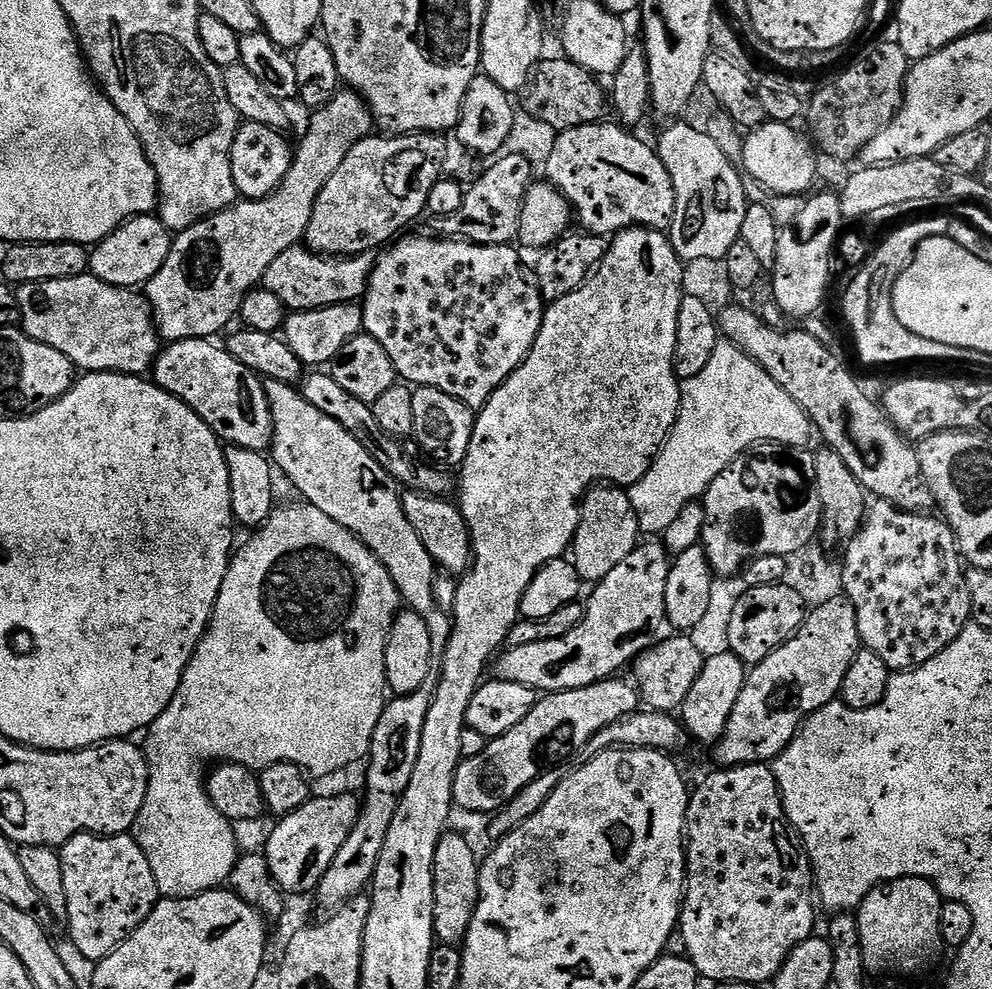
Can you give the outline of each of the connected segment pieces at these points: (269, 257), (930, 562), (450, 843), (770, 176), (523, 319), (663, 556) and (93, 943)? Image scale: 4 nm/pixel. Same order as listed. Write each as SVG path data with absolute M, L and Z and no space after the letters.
M351 90L337 92L333 100L326 102L326 106L315 109L309 116L312 117L300 140L300 148L298 144L298 151L293 155L292 168L275 192L261 200L241 199L231 208L206 216L175 233L172 252L166 262L162 262L162 270L158 270L158 274L154 274L154 278L150 278L146 285L146 299L151 305L152 320L161 341L216 338L232 319L235 321L239 317L245 294L263 281L270 262L274 262L282 250L290 250L305 239L310 226L310 214L314 210L314 202L318 202L318 194L322 194L322 186L334 178L338 166L346 162L346 154L350 154L356 143L374 128L372 115L364 105L364 100Z
M873 499L867 505L859 531L847 541L848 549L842 558L842 596L854 606L861 645L878 654L890 670L897 672L907 672L930 662L972 620L968 577L960 549L956 547L956 536L943 519L924 515L928 514L920 510L907 512L885 500Z
M445 831L434 850L434 936L441 945L463 945L480 901L480 866L472 844L460 832Z
M765 122L747 133L743 171L753 176L768 194L800 196L816 180L817 149L807 135L799 136L792 124Z
M408 236L397 239L383 253L384 257L375 261L372 276L368 280L368 288L362 297L364 310L363 331L373 336L375 340L390 354L390 362L394 362L397 377L412 386L433 388L450 394L450 398L458 398L467 408L479 410L491 398L494 390L502 386L514 374L514 370L526 359L532 351L534 342L538 338L538 330L544 321L546 301L540 294L540 287L536 284L536 277L526 265L520 261L515 247L507 244L471 244L468 240L459 238L437 238L432 236Z
M663 543L637 544L624 561L618 562L593 587L596 589L592 597L584 604L582 622L570 634L501 651L494 664L495 679L522 682L522 686L530 686L538 694L547 694L578 690L615 677L619 668L627 664L629 667L636 657L651 648L657 639L656 631L665 627L666 578L670 578L671 569L670 553Z
M83 832L59 849L66 886L68 936L91 962L105 960L154 910L158 893L150 862L131 835L93 836Z

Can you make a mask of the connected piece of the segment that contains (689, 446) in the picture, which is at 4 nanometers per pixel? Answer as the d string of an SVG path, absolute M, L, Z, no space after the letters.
M722 342L714 350L710 363L702 374L683 381L680 389L680 413L676 415L676 424L668 436L663 448L652 461L650 470L636 484L627 489L630 502L636 511L641 533L656 532L663 534L666 526L682 514L682 510L693 502L699 501L709 486L740 457L756 444L775 442L786 444L790 448L802 448L809 442L808 435L813 435L814 425L808 415L736 344Z

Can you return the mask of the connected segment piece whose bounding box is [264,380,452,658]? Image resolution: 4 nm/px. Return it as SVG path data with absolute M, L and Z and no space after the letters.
M264 380L266 398L270 402L270 414L272 415L272 446L270 449L271 459L275 467L284 471L284 476L301 492L307 503L313 504L326 518L334 518L338 526L350 530L370 549L374 555L386 566L394 586L400 592L400 599L411 611L420 615L422 622L430 629L430 646L433 657L443 657L452 633L452 618L447 611L440 609L436 601L436 572L438 565L432 560L430 554L423 545L422 539L418 538L414 527L410 526L406 514L403 512L401 493L396 492L397 485L394 483L388 471L330 414L322 414L318 406L310 406L306 402L303 391L297 390L293 385L277 380Z

